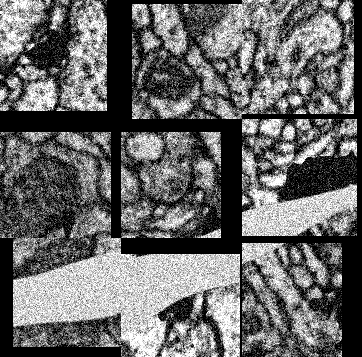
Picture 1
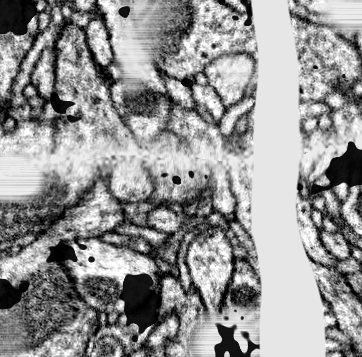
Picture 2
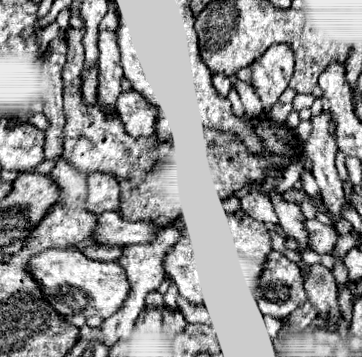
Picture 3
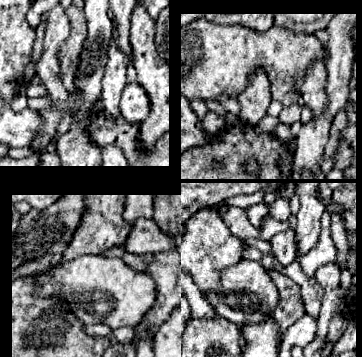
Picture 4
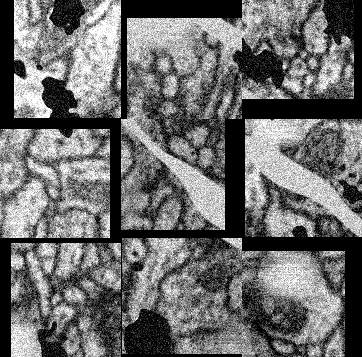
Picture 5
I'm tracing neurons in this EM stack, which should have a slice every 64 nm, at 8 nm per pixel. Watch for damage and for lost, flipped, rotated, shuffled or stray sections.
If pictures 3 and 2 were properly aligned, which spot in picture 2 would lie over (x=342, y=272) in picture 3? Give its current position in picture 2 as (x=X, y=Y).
(x=354, y=277)

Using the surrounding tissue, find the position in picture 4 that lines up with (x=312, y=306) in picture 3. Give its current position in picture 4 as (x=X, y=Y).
(x=286, y=316)

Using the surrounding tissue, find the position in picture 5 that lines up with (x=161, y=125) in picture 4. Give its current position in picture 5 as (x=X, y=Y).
(x=163, y=266)

